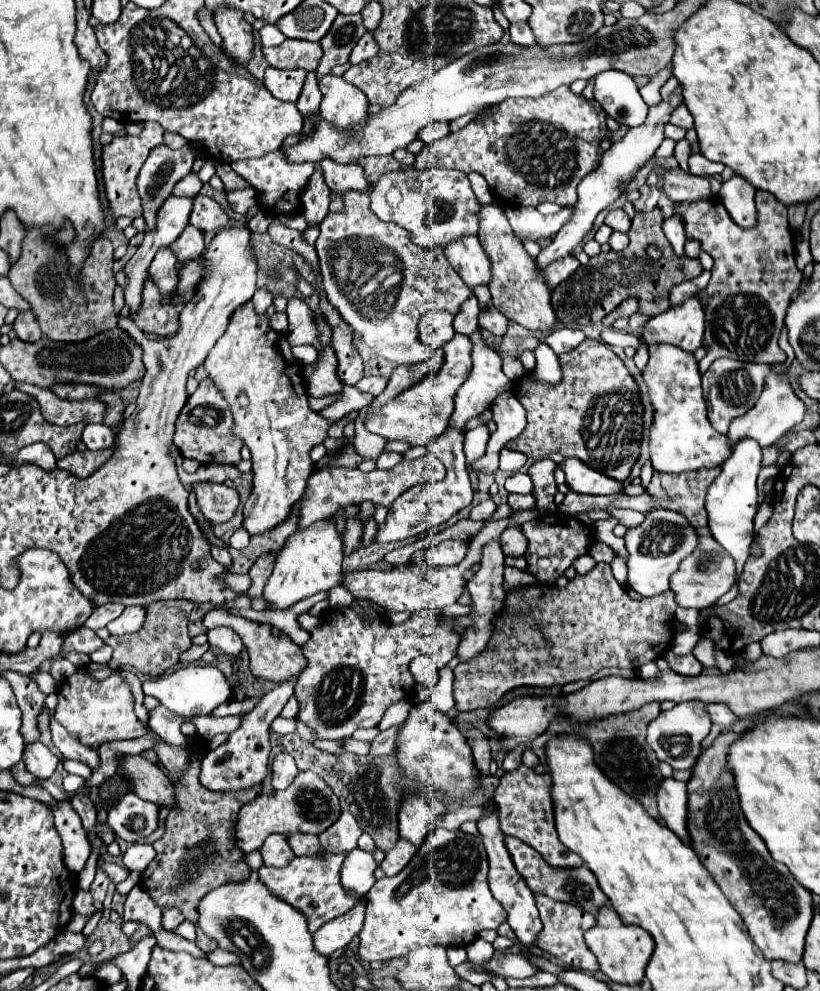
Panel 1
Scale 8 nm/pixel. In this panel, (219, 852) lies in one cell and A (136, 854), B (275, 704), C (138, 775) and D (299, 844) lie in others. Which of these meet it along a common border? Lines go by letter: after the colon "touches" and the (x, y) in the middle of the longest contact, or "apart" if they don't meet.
A: touches (152, 859)
B: touches (219, 791)
C: touches (175, 798)
D: apart

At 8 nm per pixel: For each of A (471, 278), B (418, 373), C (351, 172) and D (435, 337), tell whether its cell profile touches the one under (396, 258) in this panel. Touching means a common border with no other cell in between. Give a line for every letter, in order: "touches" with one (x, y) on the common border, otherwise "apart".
A: touches (455, 270)
B: touches (416, 363)
C: touches (355, 191)
D: touches (430, 311)

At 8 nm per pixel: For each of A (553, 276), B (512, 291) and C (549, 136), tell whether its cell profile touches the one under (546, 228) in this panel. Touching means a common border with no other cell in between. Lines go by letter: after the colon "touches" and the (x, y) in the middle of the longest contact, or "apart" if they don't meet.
A: apart
B: touches (509, 224)
C: touches (520, 205)

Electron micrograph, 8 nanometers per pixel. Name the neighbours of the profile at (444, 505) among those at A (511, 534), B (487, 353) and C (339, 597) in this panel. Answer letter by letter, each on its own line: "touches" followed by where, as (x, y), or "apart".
A: apart
B: touches (458, 428)
C: apart

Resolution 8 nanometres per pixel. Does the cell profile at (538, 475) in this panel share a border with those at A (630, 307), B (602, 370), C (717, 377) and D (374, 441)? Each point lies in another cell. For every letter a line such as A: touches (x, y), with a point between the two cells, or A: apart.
A: apart
B: touches (548, 457)
C: apart
D: apart

